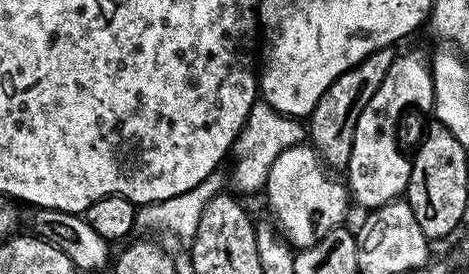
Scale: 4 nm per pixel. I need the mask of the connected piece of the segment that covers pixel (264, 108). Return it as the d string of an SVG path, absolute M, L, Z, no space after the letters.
M257 102L250 110L235 144L232 145L230 156L236 161L233 162L232 168L230 167L231 187L236 187L237 193L256 192L259 188L261 191L268 183L270 166L274 158L278 158L278 154L282 154L287 148L293 148L295 144L301 143L305 136L305 129L299 119L283 116L269 104Z

